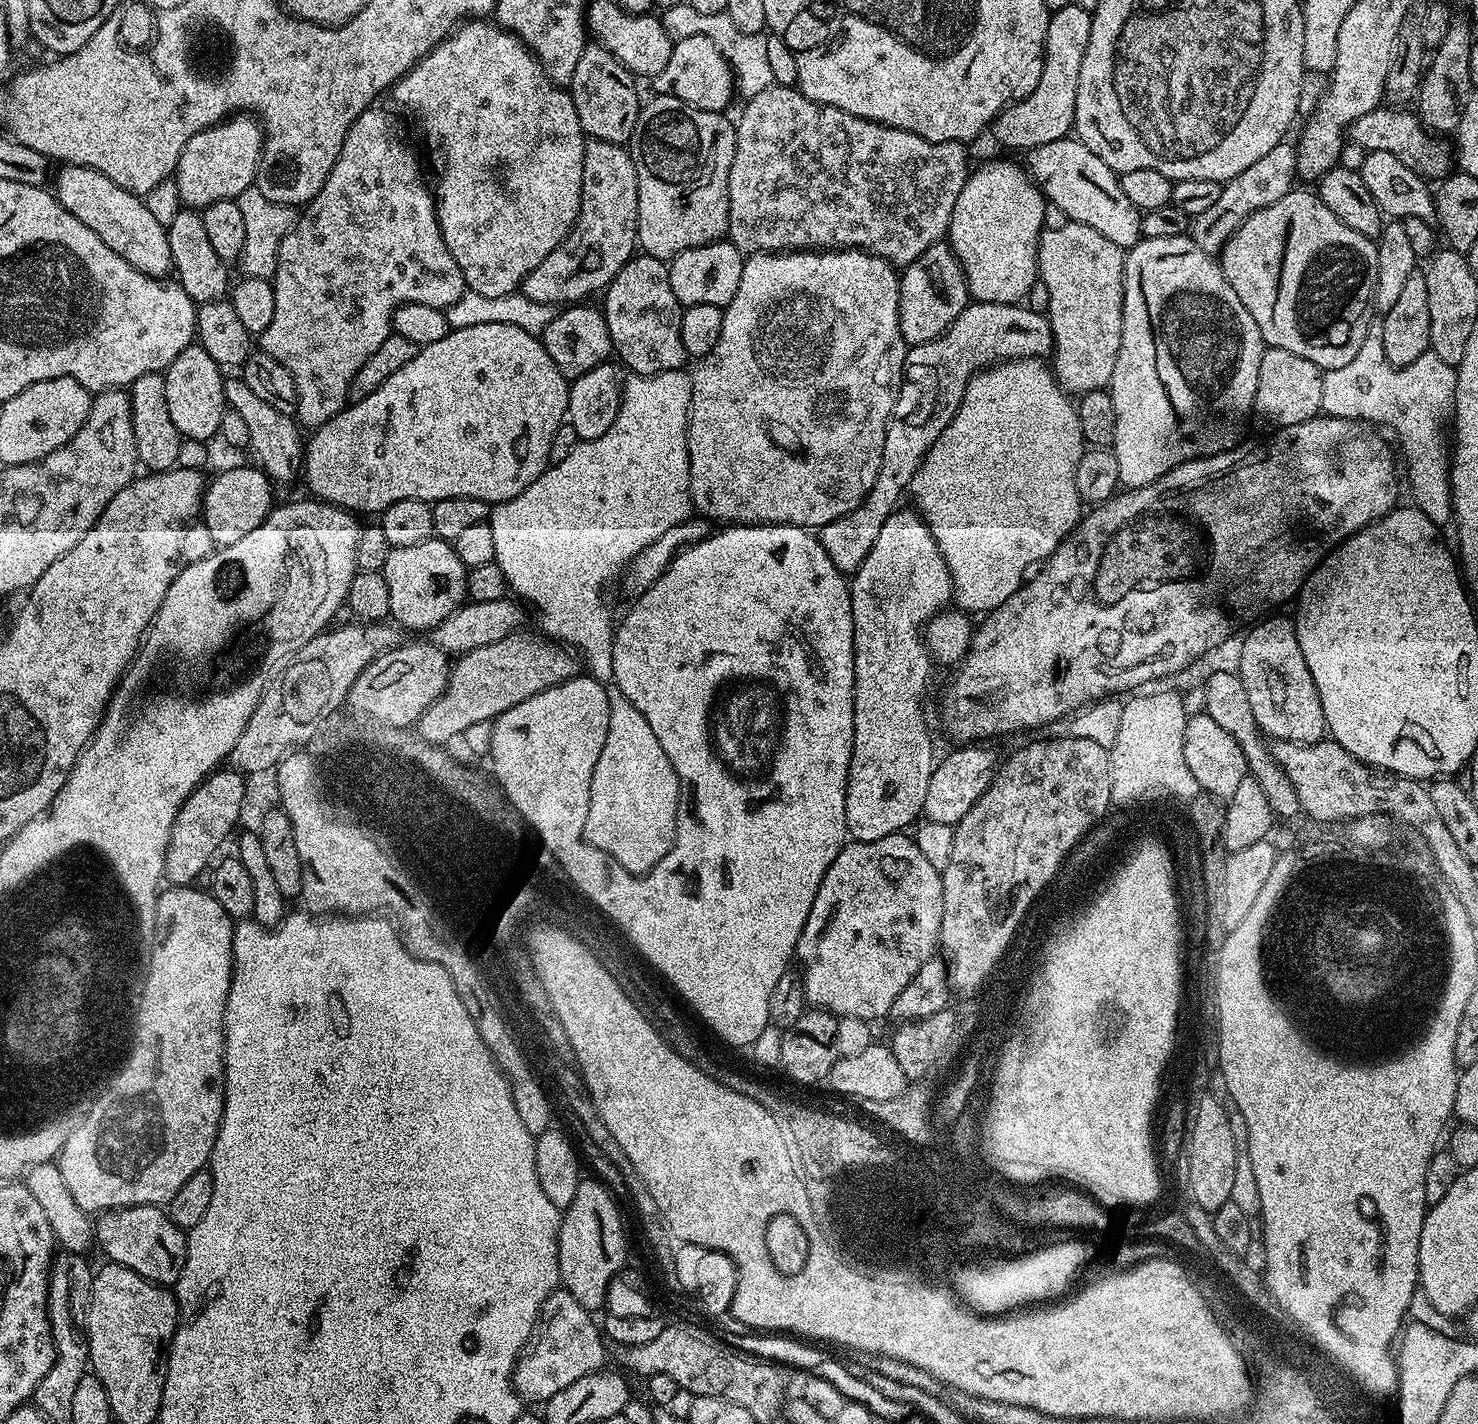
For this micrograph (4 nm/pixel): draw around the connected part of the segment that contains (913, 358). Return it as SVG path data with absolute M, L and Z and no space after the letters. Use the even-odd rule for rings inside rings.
M981 300L970 302L962 310L962 314L958 314L958 318L954 318L954 322L941 334L938 338L934 338L925 344L914 344L908 349L908 357L904 359L904 380L900 383L900 390L896 393L896 405L892 411L892 417L888 419L888 429L886 430L886 442L882 446L882 466L878 466L878 478L874 478L874 486L866 494L866 498L860 503L859 508L855 508L850 514L846 514L842 518L838 518L834 522L830 522L825 528L819 529L818 535L822 546L826 550L826 554L830 554L830 562L834 562L834 566L838 566L838 570L845 574L855 573L858 566L862 566L862 558L866 558L866 554L870 554L870 546L874 546L878 534L882 530L882 526L886 522L886 518L890 518L890 514L897 511L900 499L905 499L906 493L912 487L912 479L918 470L920 463L924 461L924 455L934 446L934 442L938 442L938 434L942 434L942 430L946 430L946 426L950 426L950 422L954 418L954 414L958 410L958 406L964 397L966 386L970 382L970 378L976 373L981 372L983 368L991 368L994 364L999 364L1005 360L1022 360L1025 358L1048 358L1053 355L1052 347L1054 346L1054 338L1050 330L1050 322L1047 315L1042 312L1035 312L1026 306L1020 304L999 304L998 302L982 302Z

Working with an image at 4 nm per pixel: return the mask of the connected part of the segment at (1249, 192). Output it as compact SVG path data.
M1281 142L1278 146L1274 146L1274 150L1270 150L1270 154L1262 154L1262 158L1258 158L1258 162L1246 166L1246 170L1242 170L1242 174L1223 181L1222 195L1204 213L1198 214L1191 221L1192 240L1198 246L1202 246L1202 250L1213 254L1219 253L1227 240L1240 229L1242 222L1246 218L1250 218L1250 214L1278 202L1278 198L1293 191L1292 179L1297 179L1297 176L1295 147L1288 142Z

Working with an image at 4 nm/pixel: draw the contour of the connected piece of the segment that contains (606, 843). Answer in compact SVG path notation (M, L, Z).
M615 686L609 687L608 729L604 732L604 745L599 745L592 766L592 781L588 787L588 807L584 809L584 843L602 850L633 876L651 872L671 850L676 841L676 818L680 814L682 789L680 779L666 754L662 742L654 738L650 722L642 718L642 710Z

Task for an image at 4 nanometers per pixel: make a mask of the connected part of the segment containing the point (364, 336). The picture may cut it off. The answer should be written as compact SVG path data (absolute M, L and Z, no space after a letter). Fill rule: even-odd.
M380 106L367 108L365 112L358 114L350 130L346 130L342 150L322 190L315 198L308 201L306 207L299 213L291 231L282 238L278 246L276 273L271 278L274 290L274 314L270 318L270 326L266 326L266 330L259 333L258 344L260 340L259 347L263 352L270 354L274 362L282 362L282 366L290 370L290 378L294 378L296 387L294 416L305 429L308 427L308 430L319 428L330 418L338 415L340 409L348 404L348 393L353 387L354 374L358 374L362 362L366 362L366 358L370 358L370 354L374 354L374 350L378 350L378 346L382 346L382 342L386 342L386 338L392 332L392 312L395 308L410 302L422 302L422 306L434 306L447 310L454 306L466 291L462 270L458 270L458 262L454 262L450 250L446 250L446 242L436 224L436 198L433 189L429 181L428 184L424 181L424 172L420 169L419 158L400 141L399 132L400 128L396 125L395 118L390 113L383 112Z

